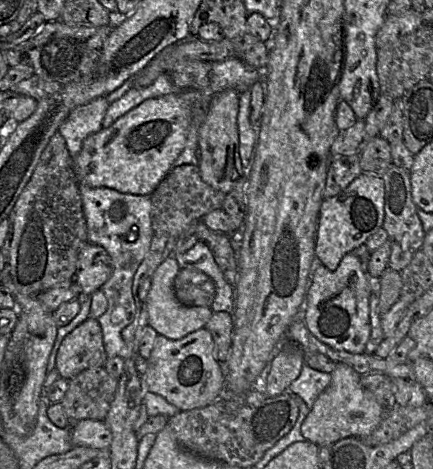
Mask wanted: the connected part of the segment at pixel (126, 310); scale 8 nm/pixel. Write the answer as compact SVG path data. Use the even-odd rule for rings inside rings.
M79 184L86 217L89 242L107 250L113 271L99 289L108 302L106 312L98 319L103 334L103 344L108 358L129 357L129 349L122 338L122 331L130 325L136 314L132 292L133 280L139 266L150 250L154 237L151 221L151 195L121 193L109 187L90 187Z

